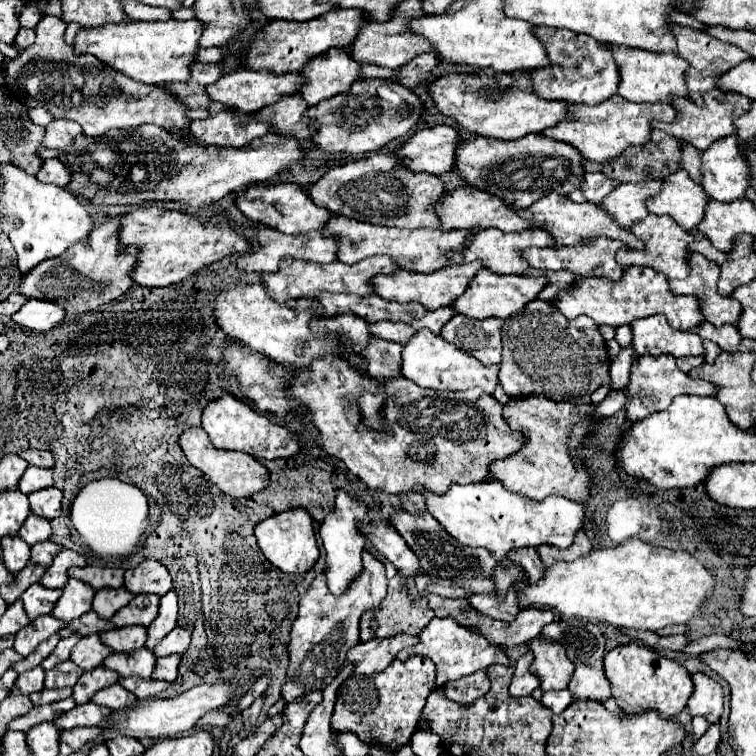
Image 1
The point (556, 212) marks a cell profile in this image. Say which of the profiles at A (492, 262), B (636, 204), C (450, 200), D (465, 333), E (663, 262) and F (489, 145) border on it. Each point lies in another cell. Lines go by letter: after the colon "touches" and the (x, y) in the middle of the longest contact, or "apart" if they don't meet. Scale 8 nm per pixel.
A: touches (551, 235)
B: touches (613, 217)
C: touches (530, 219)
D: apart
E: touches (639, 239)
F: touches (545, 196)

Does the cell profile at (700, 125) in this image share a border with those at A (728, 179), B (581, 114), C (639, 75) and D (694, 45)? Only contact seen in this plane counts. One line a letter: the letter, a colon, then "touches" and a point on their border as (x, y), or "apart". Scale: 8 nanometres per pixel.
A: touches (717, 140)
B: touches (666, 121)
C: touches (679, 97)
D: touches (703, 97)

